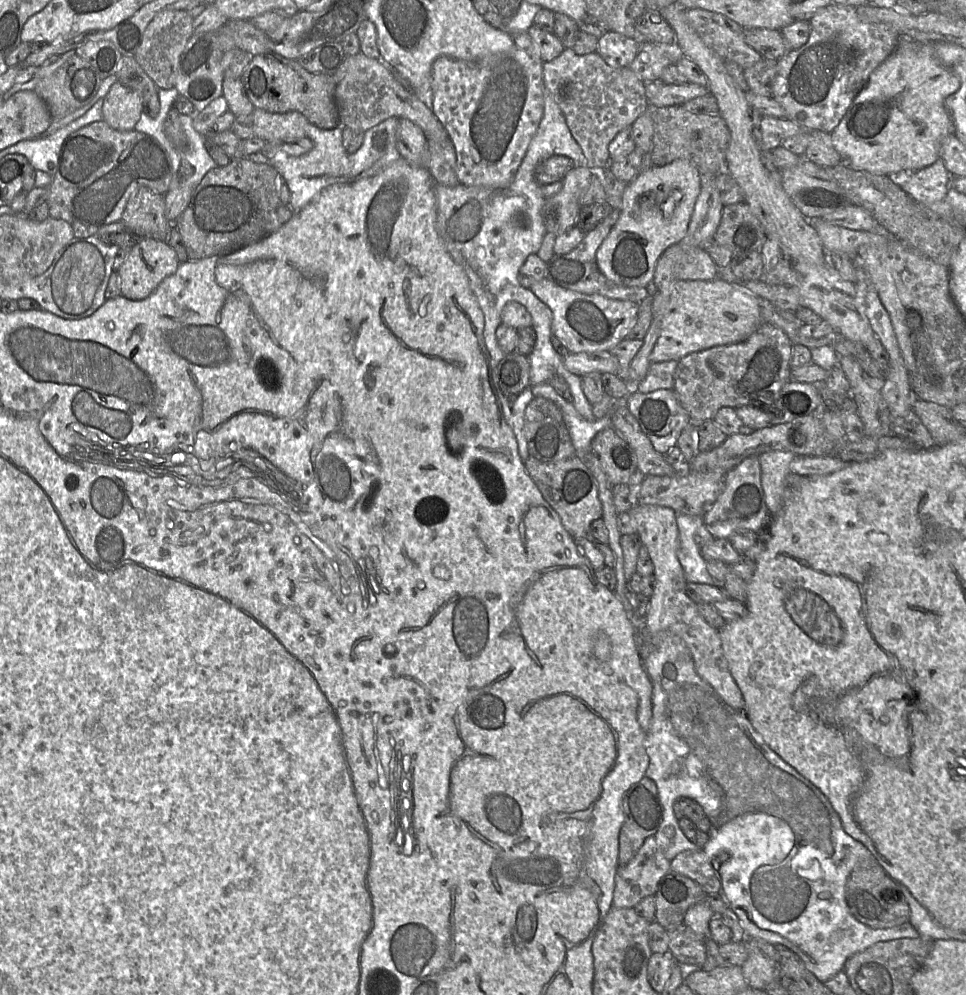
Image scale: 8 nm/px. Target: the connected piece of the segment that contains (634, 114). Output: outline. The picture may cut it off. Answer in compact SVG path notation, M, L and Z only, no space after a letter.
M565 48L562 54L543 64L544 84L561 109L572 136L580 145L592 170L607 169L611 159L609 144L616 135L644 114L648 107L645 83L630 68L613 68L598 53L578 55L572 48Z

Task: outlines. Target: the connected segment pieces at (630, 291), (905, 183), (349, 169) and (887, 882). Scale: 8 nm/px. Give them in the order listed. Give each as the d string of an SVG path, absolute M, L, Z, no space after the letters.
M612 209L610 214L596 228L585 234L585 237L576 248L565 254L555 253L552 258L546 262L546 278L562 288L582 294L598 294L613 300L631 301L637 304L641 303L648 296L646 288L618 285L602 274L597 265L597 250L615 226L620 218L620 214L620 210Z
M940 157L926 168L896 175L895 181L915 200L925 205L931 205L946 198L950 186L950 176Z
M390 117L364 132L361 147L354 153L348 153L342 143L341 125L334 129L321 129L309 123L306 127L306 137L313 143L313 148L302 156L287 156L276 154L270 160L290 191L289 206L294 212L301 211L310 204L320 192L334 184L352 183L360 178L366 178L379 173L382 169L402 157L396 147L398 118Z
M871 855L857 864L847 879L845 895L849 911L859 922L874 929L887 929L909 922L910 908L900 885Z

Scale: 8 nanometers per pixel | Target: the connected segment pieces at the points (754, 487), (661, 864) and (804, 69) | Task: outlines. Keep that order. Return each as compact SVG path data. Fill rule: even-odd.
M751 456L727 473L723 490L703 515L703 526L714 538L728 540L734 532L742 529L765 533L770 518L761 485L759 456Z
M648 837L637 854L626 865L618 866L615 875L612 907L634 908L643 898L654 895L660 880L671 871L671 861L665 857L655 837Z
M834 2L818 10L809 23L811 32L808 41L798 49L790 49L778 60L772 98L785 110L785 118L797 122L802 128L832 133L854 98L866 86L872 72L894 52L899 35L887 24L863 22L858 17L856 7Z

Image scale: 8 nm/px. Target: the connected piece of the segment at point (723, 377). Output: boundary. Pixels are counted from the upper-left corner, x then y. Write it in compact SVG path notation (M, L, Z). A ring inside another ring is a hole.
M763 322L743 342L716 346L683 357L678 361L672 390L689 414L691 423L697 426L703 421L712 420L721 408L731 407L735 409L747 406L756 399L771 397L778 393L785 384L790 382L792 346L787 334L781 328L769 322Z

